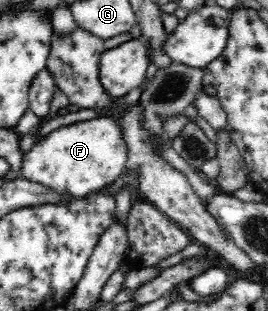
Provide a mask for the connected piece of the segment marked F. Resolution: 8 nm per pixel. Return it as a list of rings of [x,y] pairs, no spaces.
[[[110,115],[94,119],[78,121],[63,125],[38,139],[29,153],[23,156],[20,176],[50,186],[58,193],[68,193],[74,197],[82,197],[94,193],[109,185],[122,171],[128,162],[128,145],[124,139],[124,129],[118,119]]]

